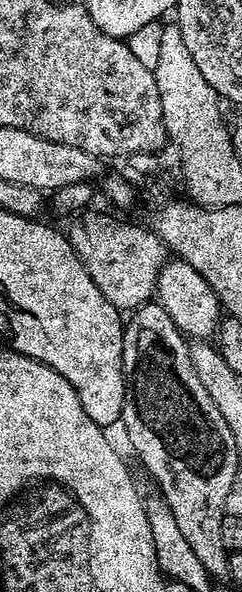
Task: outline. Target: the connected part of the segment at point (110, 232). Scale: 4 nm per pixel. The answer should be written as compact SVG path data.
M92 210L79 214L79 219L68 230L72 249L80 257L88 277L96 281L96 289L112 301L114 308L120 313L133 312L134 308L155 298L158 274L168 262L167 247L149 226L137 227L122 219L114 220L110 215L97 215Z

